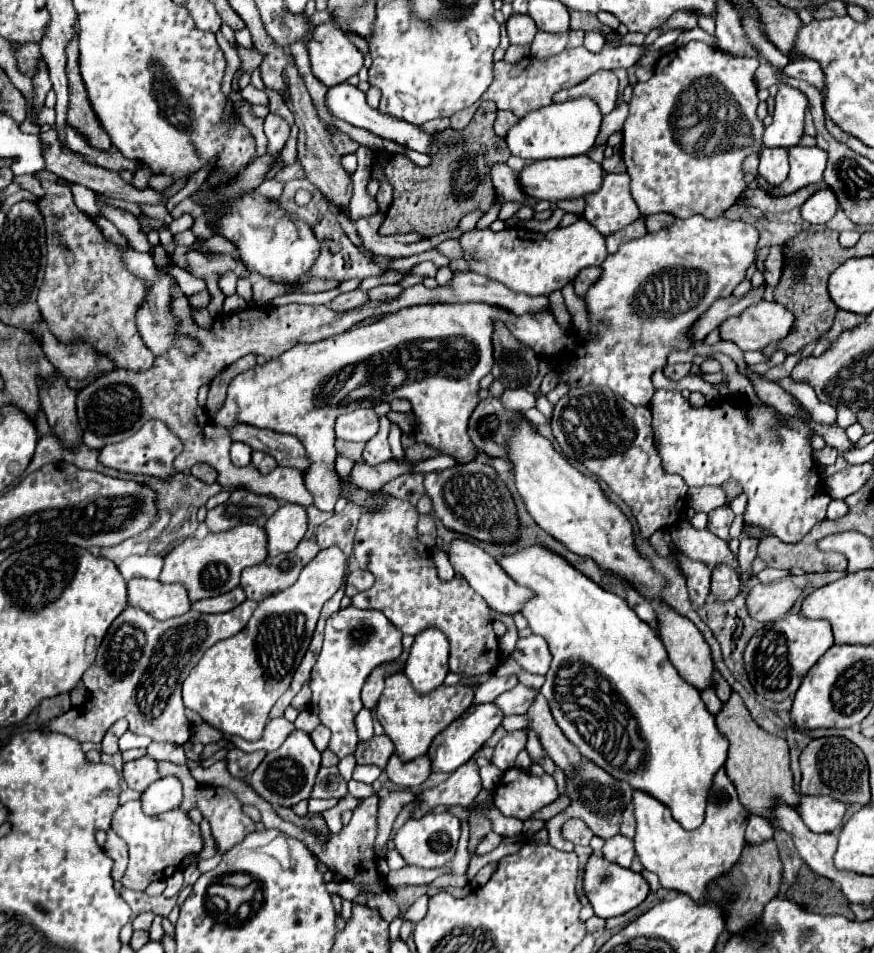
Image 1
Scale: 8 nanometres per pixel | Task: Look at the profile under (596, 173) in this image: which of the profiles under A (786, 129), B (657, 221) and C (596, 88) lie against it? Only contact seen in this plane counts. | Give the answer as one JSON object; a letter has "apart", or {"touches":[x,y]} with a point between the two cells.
{"A":"apart","B":"apart","C":"apart"}

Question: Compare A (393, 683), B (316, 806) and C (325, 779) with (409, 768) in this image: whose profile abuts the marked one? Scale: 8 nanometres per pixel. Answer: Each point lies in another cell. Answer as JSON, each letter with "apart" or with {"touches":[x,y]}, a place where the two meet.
{"A":{"touches":[408,760]},"B":"apart","C":"apart"}

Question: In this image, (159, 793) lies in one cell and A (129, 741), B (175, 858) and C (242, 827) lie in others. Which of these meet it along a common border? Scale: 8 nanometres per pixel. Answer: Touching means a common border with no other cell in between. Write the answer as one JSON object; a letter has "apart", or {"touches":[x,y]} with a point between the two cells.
{"A":"apart","B":{"touches":[155,814]},"C":{"touches":[181,784]}}

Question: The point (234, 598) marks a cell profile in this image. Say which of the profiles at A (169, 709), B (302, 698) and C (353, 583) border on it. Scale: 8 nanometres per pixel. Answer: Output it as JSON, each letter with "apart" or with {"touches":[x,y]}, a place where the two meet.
{"A":{"touches":[218,612]},"B":"apart","C":"apart"}

